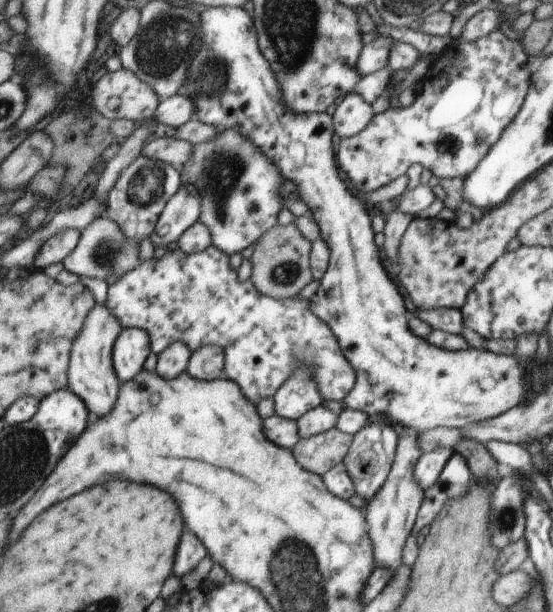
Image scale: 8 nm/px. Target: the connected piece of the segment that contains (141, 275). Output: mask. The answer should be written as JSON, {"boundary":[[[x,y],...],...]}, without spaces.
{"boundary":[[[210,245],[203,251],[190,254],[183,253],[179,248],[173,249],[173,251],[166,250],[161,257],[152,256],[140,262],[137,267],[130,269],[125,275],[117,278],[113,285],[107,288],[104,304],[108,306],[108,310],[118,319],[121,328],[143,328],[148,333],[149,339],[151,339],[152,350],[156,355],[169,347],[169,345],[177,342],[184,343],[191,351],[204,347],[204,345],[218,345],[223,350],[224,355],[222,369],[224,377],[240,386],[241,393],[245,393],[244,396],[247,397],[249,401],[253,401],[254,404],[257,404],[257,402],[264,397],[273,397],[276,393],[276,389],[279,388],[293,372],[296,372],[297,368],[305,368],[308,372],[312,373],[312,378],[319,386],[324,401],[327,402],[329,400],[340,403],[343,402],[344,397],[348,395],[355,385],[355,370],[349,365],[347,359],[345,359],[329,325],[325,322],[321,322],[315,313],[311,311],[308,301],[306,302],[297,296],[283,299],[272,298],[257,291],[256,287],[248,279],[244,283],[239,283],[236,277],[236,270],[229,267],[228,257],[224,253],[221,253],[221,250],[218,250],[215,246]]]}

